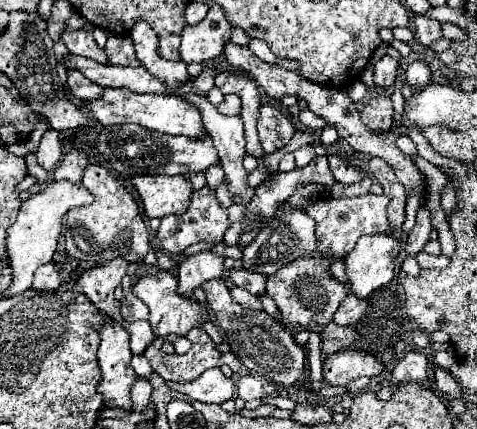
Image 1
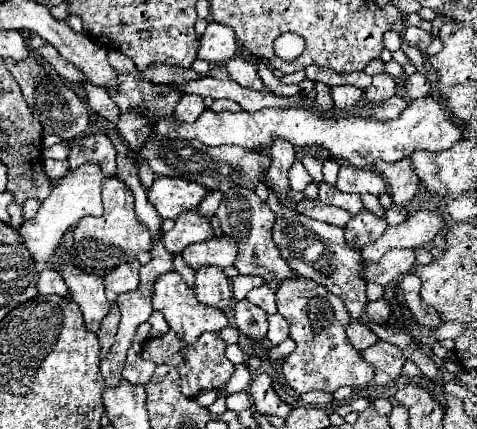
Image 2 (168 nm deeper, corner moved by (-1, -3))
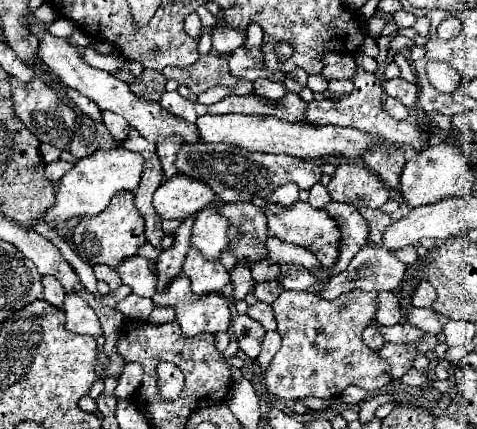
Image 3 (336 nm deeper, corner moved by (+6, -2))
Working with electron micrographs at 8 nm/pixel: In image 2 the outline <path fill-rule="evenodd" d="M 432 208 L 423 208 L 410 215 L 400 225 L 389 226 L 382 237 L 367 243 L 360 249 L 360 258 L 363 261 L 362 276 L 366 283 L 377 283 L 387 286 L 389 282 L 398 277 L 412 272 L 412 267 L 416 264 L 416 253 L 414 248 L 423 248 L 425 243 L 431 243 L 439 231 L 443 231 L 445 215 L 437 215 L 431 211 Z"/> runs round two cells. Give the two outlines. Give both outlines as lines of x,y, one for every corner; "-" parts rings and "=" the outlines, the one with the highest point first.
423,208
410,215
400,225
389,226
382,237
367,243
360,249
363,263
379,264
383,255
390,250
404,248
423,248
425,243
431,243
439,231
443,231
445,215
437,215
432,208
=
414,249
390,250
383,255
379,264
363,264
363,279
368,284
377,283
381,286
387,286
396,278
412,272
412,267
416,264
415,255

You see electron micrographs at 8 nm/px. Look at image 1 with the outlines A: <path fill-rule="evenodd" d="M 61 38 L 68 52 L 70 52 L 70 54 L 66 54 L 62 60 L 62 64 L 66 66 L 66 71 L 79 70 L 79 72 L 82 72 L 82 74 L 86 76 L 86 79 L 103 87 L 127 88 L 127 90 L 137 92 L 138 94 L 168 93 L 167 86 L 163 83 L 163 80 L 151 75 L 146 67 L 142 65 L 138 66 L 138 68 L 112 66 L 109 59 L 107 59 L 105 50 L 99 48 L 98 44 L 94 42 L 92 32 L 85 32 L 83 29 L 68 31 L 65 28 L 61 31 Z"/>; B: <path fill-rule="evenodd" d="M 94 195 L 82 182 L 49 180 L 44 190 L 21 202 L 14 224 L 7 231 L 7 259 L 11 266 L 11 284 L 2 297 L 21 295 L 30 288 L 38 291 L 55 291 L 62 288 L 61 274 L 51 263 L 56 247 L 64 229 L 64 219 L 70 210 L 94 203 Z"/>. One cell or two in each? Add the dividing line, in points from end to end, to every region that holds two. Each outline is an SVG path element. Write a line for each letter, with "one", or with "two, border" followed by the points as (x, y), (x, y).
A: two, border (70, 54), (84, 55), (99, 63), (110, 65)
B: two, border (50, 263), (42, 264), (35, 270), (31, 284), (32, 287)

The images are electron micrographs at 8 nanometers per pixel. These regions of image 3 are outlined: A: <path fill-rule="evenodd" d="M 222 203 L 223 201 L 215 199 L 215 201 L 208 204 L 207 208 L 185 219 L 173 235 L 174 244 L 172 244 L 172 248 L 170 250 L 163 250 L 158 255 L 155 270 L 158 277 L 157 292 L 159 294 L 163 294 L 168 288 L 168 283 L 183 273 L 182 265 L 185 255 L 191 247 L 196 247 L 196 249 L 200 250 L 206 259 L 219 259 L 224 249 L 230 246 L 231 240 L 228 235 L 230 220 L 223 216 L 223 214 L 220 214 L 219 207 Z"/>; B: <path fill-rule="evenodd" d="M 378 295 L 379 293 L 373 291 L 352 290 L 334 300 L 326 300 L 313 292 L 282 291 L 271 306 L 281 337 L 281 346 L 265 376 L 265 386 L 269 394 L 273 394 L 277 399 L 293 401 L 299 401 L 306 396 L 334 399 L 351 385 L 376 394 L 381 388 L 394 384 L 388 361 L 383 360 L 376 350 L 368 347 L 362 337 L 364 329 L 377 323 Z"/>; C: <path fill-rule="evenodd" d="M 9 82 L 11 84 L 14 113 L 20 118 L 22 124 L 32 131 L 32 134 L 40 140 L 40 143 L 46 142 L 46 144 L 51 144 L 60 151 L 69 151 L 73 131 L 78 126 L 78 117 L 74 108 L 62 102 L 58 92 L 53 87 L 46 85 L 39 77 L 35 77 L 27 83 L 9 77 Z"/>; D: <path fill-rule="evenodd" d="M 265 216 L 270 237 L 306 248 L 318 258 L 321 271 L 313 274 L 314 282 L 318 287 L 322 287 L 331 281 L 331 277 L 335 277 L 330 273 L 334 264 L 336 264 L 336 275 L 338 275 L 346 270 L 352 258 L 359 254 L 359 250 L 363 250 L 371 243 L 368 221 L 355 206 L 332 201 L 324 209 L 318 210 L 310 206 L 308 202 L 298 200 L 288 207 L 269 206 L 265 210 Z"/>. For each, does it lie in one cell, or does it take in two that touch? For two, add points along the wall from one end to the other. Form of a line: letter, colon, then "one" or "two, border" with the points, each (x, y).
A: two, border (195, 215), (190, 230), (191, 246)
B: one
C: one
D: two, border (325, 209), (337, 224), (340, 232), (340, 248), (336, 264)

